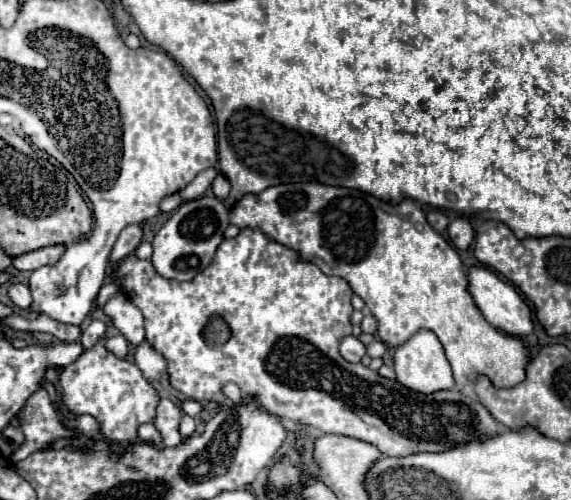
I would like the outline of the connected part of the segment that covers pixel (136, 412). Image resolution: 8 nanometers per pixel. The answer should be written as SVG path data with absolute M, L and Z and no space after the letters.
M101 337L91 349L85 349L77 361L61 373L63 401L75 413L89 413L101 423L101 435L111 443L129 445L137 439L137 425L149 423L155 417L155 407L159 395L153 385L141 375L135 363L127 359L117 359L109 349L105 349L107 337Z

